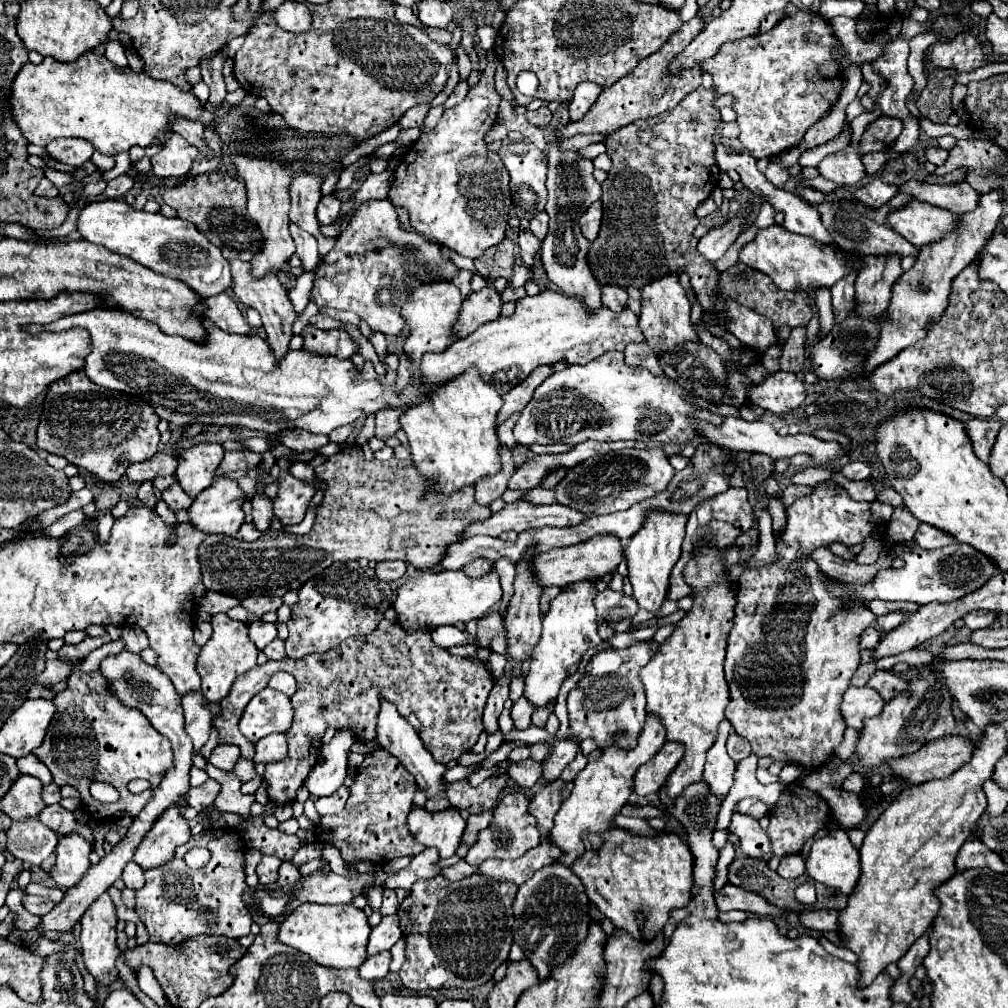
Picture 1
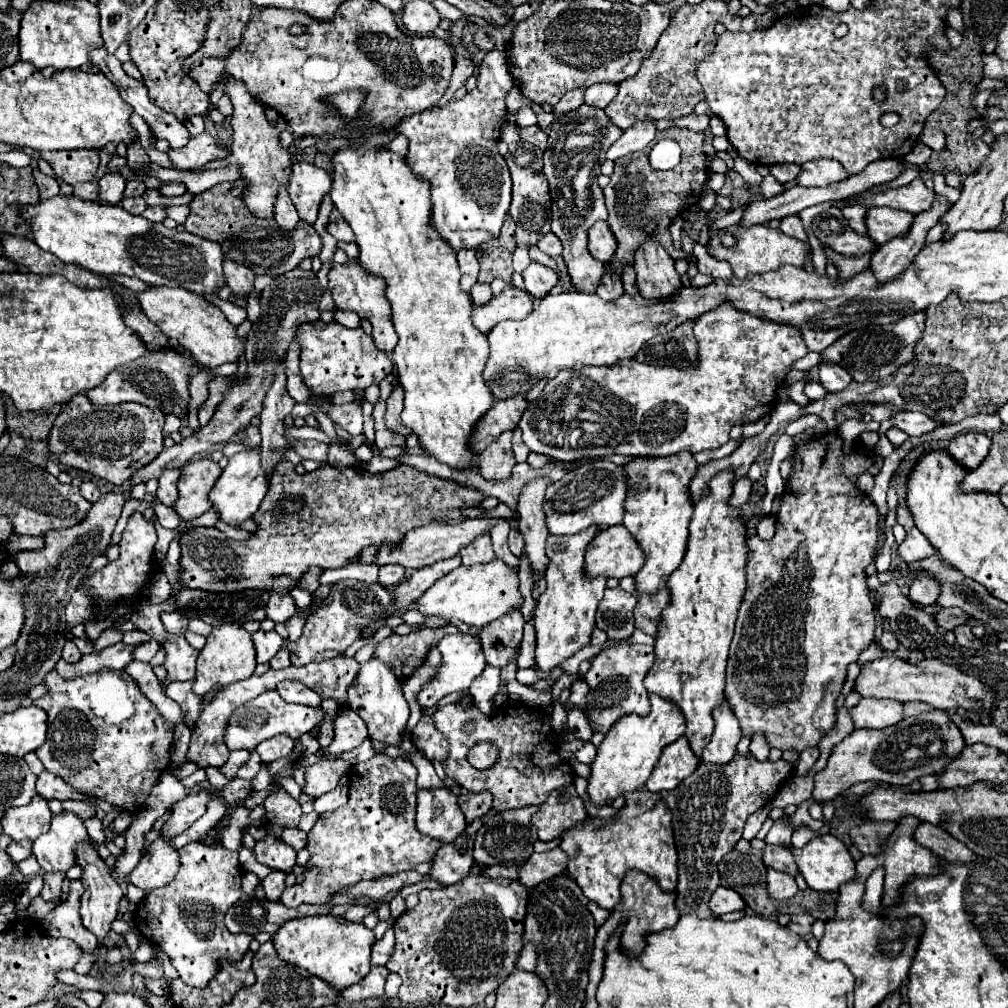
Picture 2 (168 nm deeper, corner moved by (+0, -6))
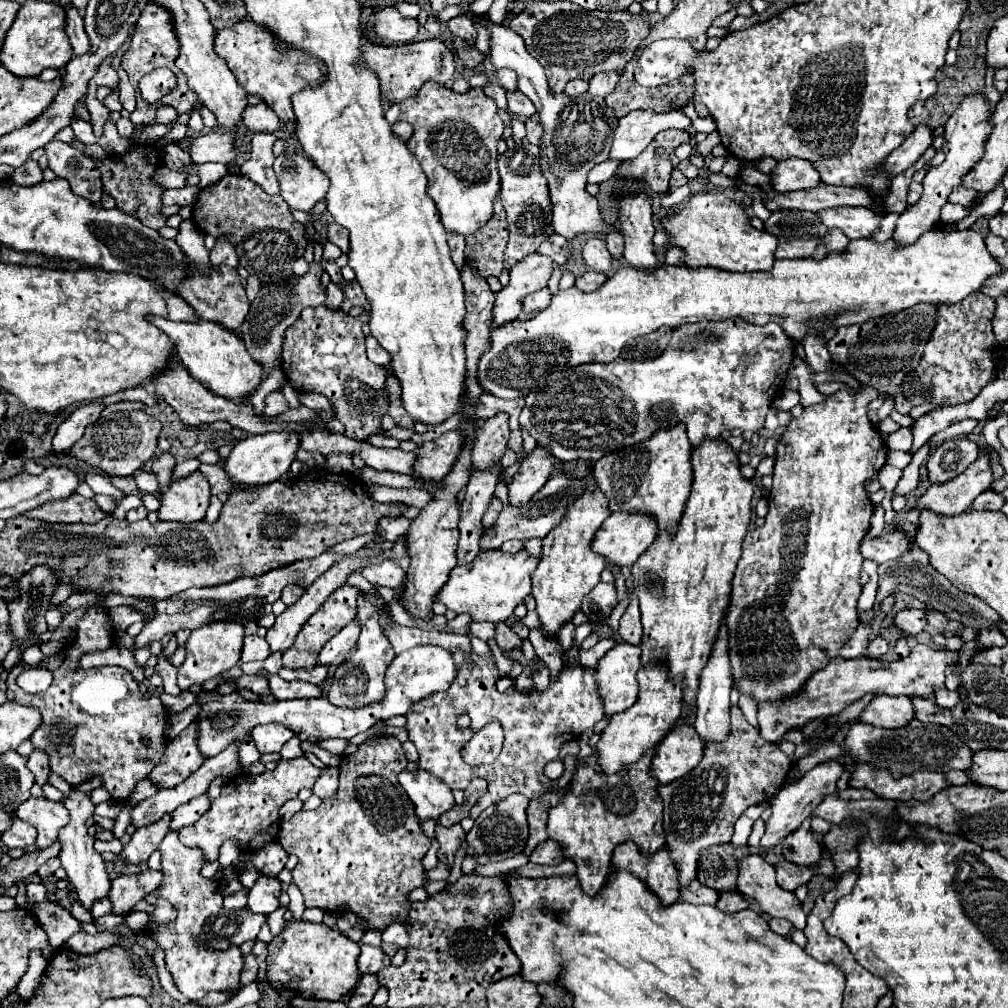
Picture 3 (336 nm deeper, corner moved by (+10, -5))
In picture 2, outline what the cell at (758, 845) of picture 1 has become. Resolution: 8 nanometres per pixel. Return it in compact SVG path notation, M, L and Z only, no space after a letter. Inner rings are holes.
M766 845L764 849L764 863L774 867L776 871L788 873L790 877L798 875L798 867L794 863L794 857L790 853L790 849L786 847L778 847L778 845Z

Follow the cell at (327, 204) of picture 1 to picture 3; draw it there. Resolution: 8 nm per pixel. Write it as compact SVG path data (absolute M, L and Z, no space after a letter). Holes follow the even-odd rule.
M332 222L332 224L326 226L326 238L328 238L328 242L336 244L342 252L346 252L346 240L348 240L346 228L342 228L342 226L338 226L338 224Z

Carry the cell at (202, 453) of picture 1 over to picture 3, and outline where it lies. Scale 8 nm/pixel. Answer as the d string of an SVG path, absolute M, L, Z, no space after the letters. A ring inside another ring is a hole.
M196 470L186 478L178 478L162 494L158 516L160 520L198 522L206 516L210 504L210 484L206 476Z

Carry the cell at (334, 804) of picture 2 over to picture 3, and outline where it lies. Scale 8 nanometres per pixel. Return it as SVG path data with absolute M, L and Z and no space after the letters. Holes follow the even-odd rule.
M338 768L324 770L312 788L312 792L318 798L330 798L330 796L334 796L336 790L338 790Z

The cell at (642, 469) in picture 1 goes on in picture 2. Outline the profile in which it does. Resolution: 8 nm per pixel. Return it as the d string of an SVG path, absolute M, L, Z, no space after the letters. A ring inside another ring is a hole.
M610 461L586 463L576 471L566 473L560 481L554 481L546 489L544 513L550 535L574 535L588 525L598 523L602 527L618 525L624 517L624 499L626 499L626 475L624 467Z

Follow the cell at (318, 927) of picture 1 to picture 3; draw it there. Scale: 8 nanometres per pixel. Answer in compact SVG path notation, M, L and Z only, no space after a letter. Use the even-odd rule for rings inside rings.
M292 920L268 944L268 958L266 958L268 980L274 986L294 988L296 992L302 992L304 998L342 1000L360 980L358 956L360 956L360 944L350 940L336 928L306 920L300 922Z

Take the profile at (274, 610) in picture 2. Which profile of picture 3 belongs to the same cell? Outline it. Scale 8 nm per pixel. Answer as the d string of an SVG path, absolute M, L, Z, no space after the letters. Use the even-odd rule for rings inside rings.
M290 584L290 586L286 586L286 588L282 590L282 602L284 602L286 606L290 606L290 604L294 604L294 602L302 596L302 592L304 592L304 588L298 588L296 584Z

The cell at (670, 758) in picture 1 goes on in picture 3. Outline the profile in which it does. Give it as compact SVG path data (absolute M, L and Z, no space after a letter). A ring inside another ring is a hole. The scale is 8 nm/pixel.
M680 724L658 744L650 766L650 776L660 784L670 784L672 780L678 780L680 776L696 768L702 760L702 754L704 744L702 740L698 740L694 728Z

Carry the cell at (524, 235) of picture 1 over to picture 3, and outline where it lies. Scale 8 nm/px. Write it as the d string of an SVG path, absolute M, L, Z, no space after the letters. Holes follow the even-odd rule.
M542 288L542 290L538 290L538 292L530 294L530 296L526 296L524 308L522 308L522 312L520 312L518 318L524 320L524 318L536 316L540 310L544 310L544 308L550 304L550 300L552 300L552 292L550 292L548 288Z

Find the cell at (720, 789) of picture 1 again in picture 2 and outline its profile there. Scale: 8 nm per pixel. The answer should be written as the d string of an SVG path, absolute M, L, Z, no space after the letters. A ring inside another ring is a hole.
M724 699L714 711L714 733L708 741L708 745L702 751L704 763L728 763L736 755L736 745L742 737L740 723L736 721L736 715L732 709L728 709L728 699Z

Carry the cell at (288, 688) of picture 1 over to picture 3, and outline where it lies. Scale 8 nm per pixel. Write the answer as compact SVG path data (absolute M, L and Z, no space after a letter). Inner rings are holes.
M270 676L270 694L276 700L292 700L292 698L320 698L320 686L306 682L284 682L280 676Z

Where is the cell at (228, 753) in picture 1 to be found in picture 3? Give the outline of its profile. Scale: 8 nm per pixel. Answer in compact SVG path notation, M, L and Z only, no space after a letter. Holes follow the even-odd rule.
M246 740L246 742L242 742L240 744L240 748L238 748L238 760L240 760L240 766L242 768L248 768L250 764L254 764L254 762L258 762L260 760L260 752L256 752L256 748L254 748L254 742L252 740Z

